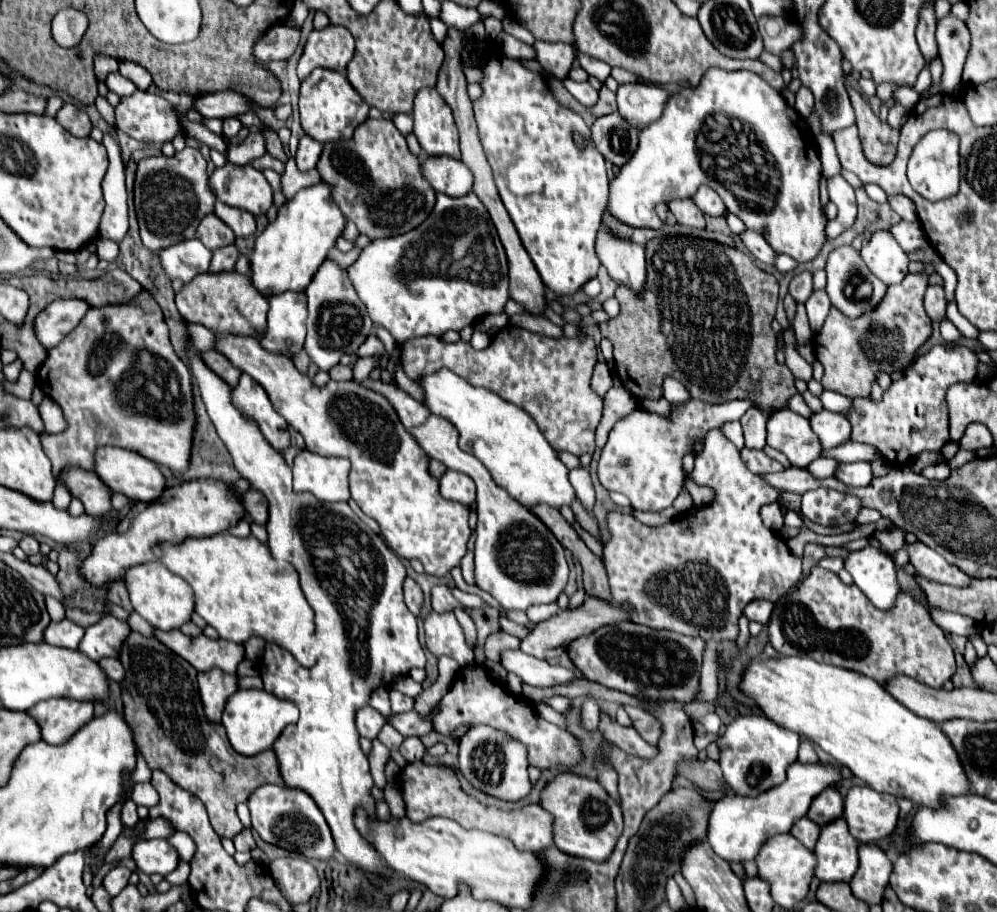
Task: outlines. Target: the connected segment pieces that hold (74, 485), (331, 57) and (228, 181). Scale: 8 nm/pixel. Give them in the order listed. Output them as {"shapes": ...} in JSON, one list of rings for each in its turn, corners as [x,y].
{"shapes":[[[[64,470],[62,484],[78,498],[90,516],[100,516],[110,512],[110,490],[102,480],[90,470]]],[[[328,26],[312,30],[304,54],[298,62],[298,78],[304,80],[314,68],[328,68],[346,72],[350,58],[354,56],[354,38],[342,26]]],[[[228,162],[224,168],[216,168],[210,176],[210,186],[218,200],[248,210],[254,216],[266,214],[272,206],[272,188],[268,180],[250,164],[236,166]]]]}

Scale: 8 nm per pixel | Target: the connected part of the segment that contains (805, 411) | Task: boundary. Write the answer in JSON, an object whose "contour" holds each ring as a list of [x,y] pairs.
{"contour":[[[800,394],[792,396],[792,398],[790,398],[790,402],[788,402],[788,406],[790,406],[796,414],[800,414],[800,416],[806,416],[806,418],[810,418],[810,416],[812,416],[812,410],[806,406],[806,402],[802,400],[802,396],[800,396]]]}

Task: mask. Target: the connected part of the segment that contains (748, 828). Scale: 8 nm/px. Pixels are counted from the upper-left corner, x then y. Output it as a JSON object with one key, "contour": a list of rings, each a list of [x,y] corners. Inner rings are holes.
{"contour":[[[822,760],[816,764],[794,762],[788,768],[788,778],[780,786],[774,786],[772,790],[768,790],[766,794],[760,794],[756,798],[740,796],[740,794],[724,796],[722,800],[714,804],[710,820],[708,820],[708,842],[712,850],[728,862],[754,860],[762,842],[768,836],[790,832],[794,822],[806,816],[812,800],[828,786],[838,786],[840,780],[842,780],[840,766],[834,766]]]}

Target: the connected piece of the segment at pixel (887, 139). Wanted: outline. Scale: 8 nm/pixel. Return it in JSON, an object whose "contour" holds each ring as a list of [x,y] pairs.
{"contour":[[[844,78],[844,84],[848,88],[852,108],[856,112],[856,126],[860,130],[860,140],[866,158],[878,166],[890,164],[896,158],[898,130],[890,128],[886,122],[880,122],[880,118],[872,112],[866,98],[850,86],[848,78]]]}

